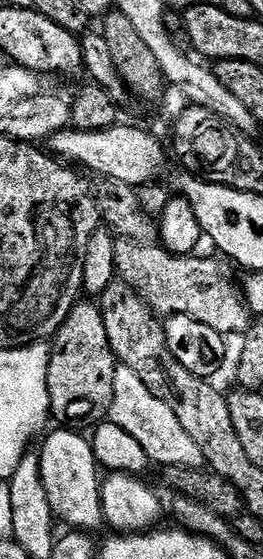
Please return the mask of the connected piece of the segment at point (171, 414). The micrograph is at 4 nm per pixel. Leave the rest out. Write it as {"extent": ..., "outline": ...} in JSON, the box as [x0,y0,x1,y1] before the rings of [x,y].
{"extent":[108,366,205,469],"outline":[[[124,366],[118,367],[115,374],[114,402],[108,415],[114,423],[127,430],[127,433],[143,446],[154,465],[157,463],[174,468],[200,469],[205,464],[199,446],[195,446],[195,438],[191,438],[191,434],[183,430],[179,418],[175,418],[175,410],[171,410],[167,402],[159,402],[159,398],[155,398],[155,394],[151,394],[151,390],[143,386],[135,370]]]}

